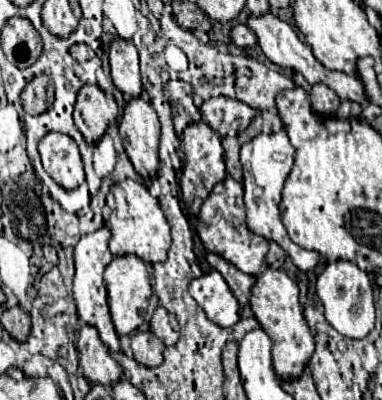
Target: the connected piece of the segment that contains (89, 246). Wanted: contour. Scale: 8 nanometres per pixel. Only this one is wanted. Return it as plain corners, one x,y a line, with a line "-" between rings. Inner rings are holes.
99,227
97,231
81,237
81,241
75,247
75,279
73,279
73,297
77,303
77,313
79,319
99,331
101,341
105,343
107,349
119,351
119,335
115,333
115,327
111,323
109,315
109,303
107,303
107,291
103,285
103,271
111,263
113,255
107,247
111,237
111,231
107,227

